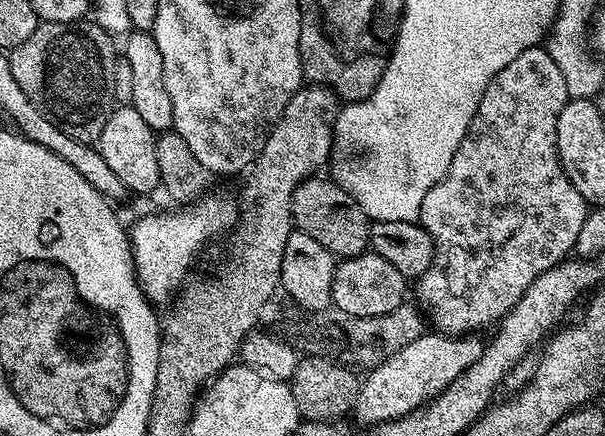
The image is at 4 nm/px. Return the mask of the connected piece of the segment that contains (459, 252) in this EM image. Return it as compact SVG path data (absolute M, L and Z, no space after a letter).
M541 45L520 52L507 67L501 68L500 72L496 73L496 76L488 84L488 88L484 88L484 96L480 96L480 104L476 108L476 116L472 116L472 124L468 128L460 148L456 148L456 156L452 156L452 164L448 164L448 172L444 172L444 176L428 192L428 196L424 196L424 204L420 204L420 212L417 216L417 221L427 230L434 245L434 258L431 260L431 266L416 282L419 298L417 301L420 303L429 325L437 333L474 336L482 332L478 330L484 329L485 326L493 327L501 322L502 317L514 307L516 300L520 300L520 296L524 296L528 284L532 284L532 280L536 280L536 276L548 272L548 268L552 268L558 262L565 262L577 247L580 228L584 228L584 220L588 213L588 204L584 200L584 196L580 196L580 192L576 192L576 188L572 188L572 180L568 180L568 176L560 164L558 145L556 144L556 120L560 120L560 112L564 112L564 104L570 99L563 73L556 66L556 62L552 60L548 50Z

